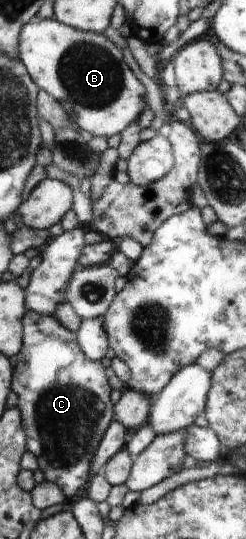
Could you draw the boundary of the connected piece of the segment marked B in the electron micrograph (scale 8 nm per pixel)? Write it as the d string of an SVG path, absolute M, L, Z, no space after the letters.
M37 18L24 27L20 37L20 60L31 73L37 87L48 93L61 104L69 120L77 123L77 127L93 136L111 137L119 135L129 127L139 113L145 109L145 89L139 79L131 73L121 57L121 49L117 49L103 33L86 32L69 27L51 19Z

